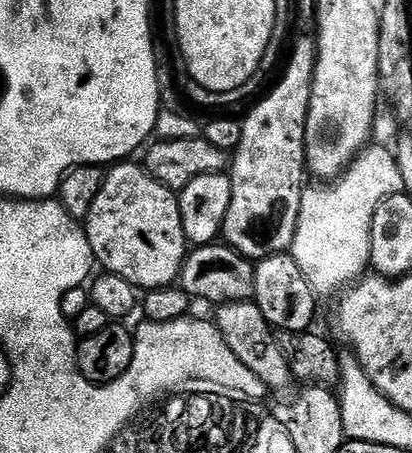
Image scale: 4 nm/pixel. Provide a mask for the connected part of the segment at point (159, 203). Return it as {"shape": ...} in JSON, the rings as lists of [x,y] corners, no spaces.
{"shape":[[[122,161],[111,166],[105,172],[100,193],[92,201],[92,209],[84,221],[84,230],[92,245],[92,253],[107,272],[124,277],[143,292],[155,291],[158,287],[171,286],[182,271],[182,262],[188,254],[188,244],[184,227],[180,221],[178,197],[146,172],[145,166],[134,164],[134,161]]]}

